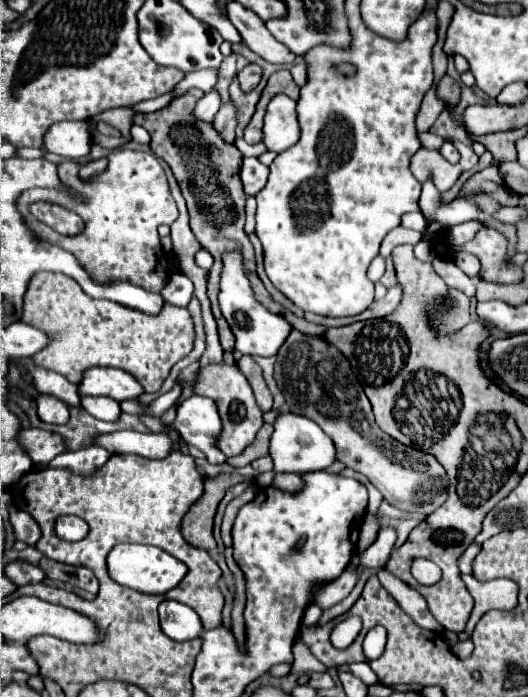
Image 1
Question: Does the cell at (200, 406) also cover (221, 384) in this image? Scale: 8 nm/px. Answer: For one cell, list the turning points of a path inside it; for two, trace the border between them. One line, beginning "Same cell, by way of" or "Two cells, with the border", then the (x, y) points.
Two cells, with the border (196, 395), (206, 396), (217, 405), (222, 426), (221, 433), (216, 439), (216, 447), (228, 457)

